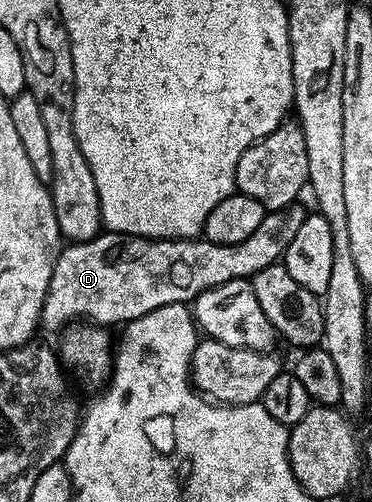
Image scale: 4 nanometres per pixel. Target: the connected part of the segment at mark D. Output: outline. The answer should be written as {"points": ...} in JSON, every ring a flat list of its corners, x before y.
{"points":[[302,204,285,206,279,210,272,210,266,213,264,220,260,220,260,224,256,227,256,232,252,232,252,236,248,236,248,240,240,240,240,244,212,244,197,238,141,238,138,234,112,234,109,232,100,232,92,240,87,242,71,242,63,245,61,252,56,260,56,268,52,268,52,280,48,280,48,292,44,296,44,308,42,309,42,317,40,319,41,329,55,330,61,332,71,325,75,320,85,320,87,323,100,326,103,328,111,328,110,326,121,327,127,322,134,322,138,318,148,316,148,312,159,310,165,306,181,306,183,304,193,303,195,298,202,295,208,288,216,288,228,284,234,278,249,280,253,278,256,272,261,272,263,268,268,268,272,264,282,262,288,244,292,244,293,238,296,237,296,231,300,229,300,224,304,224,308,210,302,207]]}

